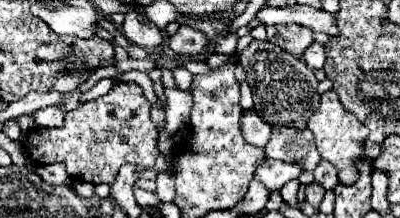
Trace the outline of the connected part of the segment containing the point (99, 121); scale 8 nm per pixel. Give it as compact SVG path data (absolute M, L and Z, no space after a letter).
M119 82L115 84L105 96L83 102L79 108L65 114L65 122L59 128L33 128L27 134L27 140L23 142L23 150L27 158L35 164L53 164L63 162L67 166L67 172L83 182L91 184L113 184L117 178L117 172L123 164L141 164L141 166L153 166L159 150L157 150L157 130L155 124L149 118L151 104L147 102L143 88L135 82Z

